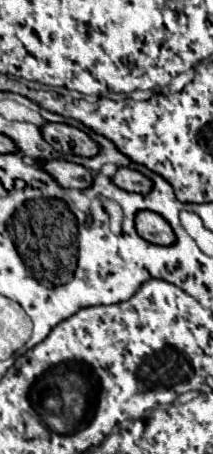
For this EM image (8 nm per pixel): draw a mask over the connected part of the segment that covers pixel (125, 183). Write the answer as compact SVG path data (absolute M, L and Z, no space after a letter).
M118 167L116 173L112 175L112 183L124 191L136 191L136 193L148 193L152 187L152 181L148 177L128 167Z

